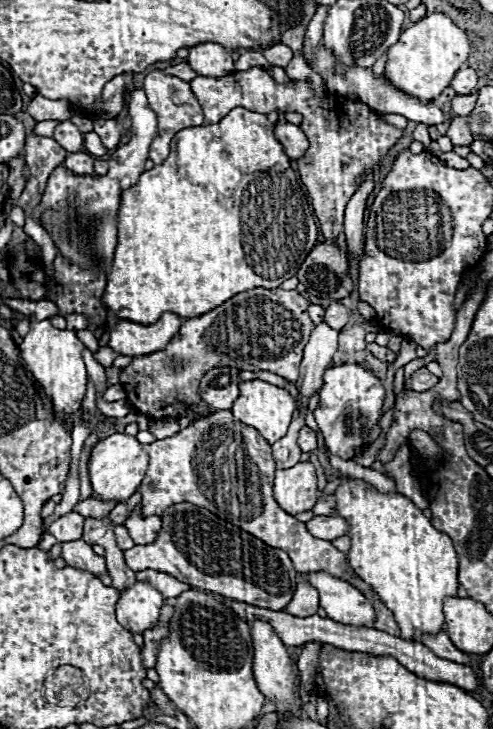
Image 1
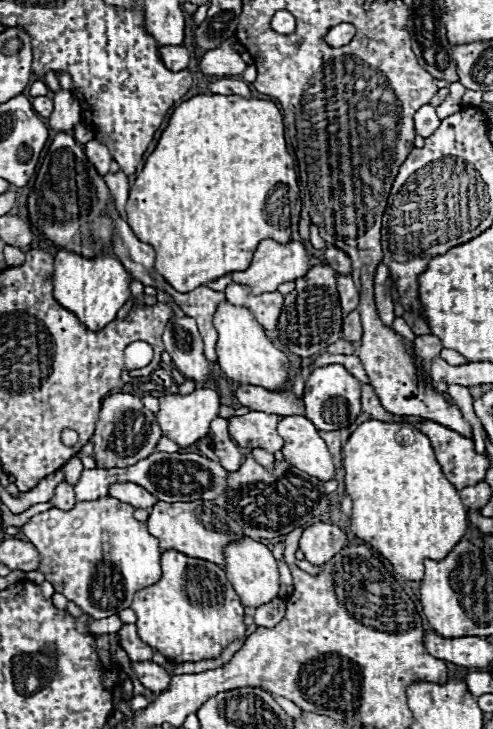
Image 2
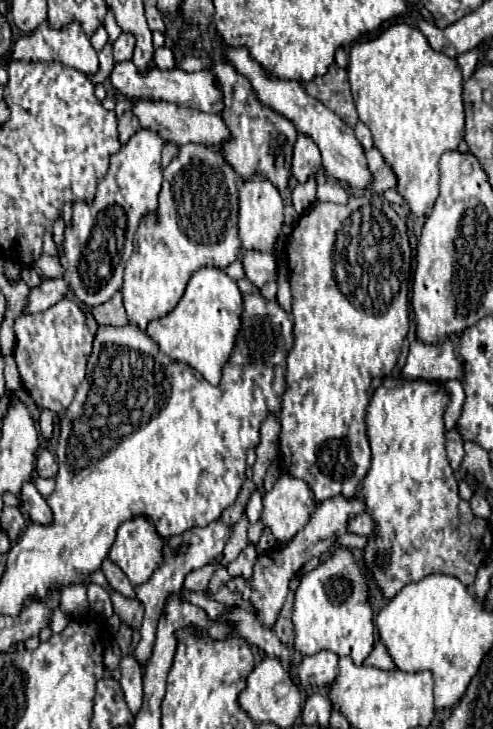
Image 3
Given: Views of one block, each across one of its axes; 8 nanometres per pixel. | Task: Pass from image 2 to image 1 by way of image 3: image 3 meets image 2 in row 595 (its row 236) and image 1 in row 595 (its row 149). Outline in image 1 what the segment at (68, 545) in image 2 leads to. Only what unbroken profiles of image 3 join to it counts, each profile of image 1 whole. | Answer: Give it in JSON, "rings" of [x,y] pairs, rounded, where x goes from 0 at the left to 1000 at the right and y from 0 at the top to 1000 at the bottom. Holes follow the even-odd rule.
{"rings":[[[276,798],[268,807],[243,812],[235,850],[268,870],[292,870],[292,864],[316,859],[325,831],[333,831],[333,818],[300,798]]]}

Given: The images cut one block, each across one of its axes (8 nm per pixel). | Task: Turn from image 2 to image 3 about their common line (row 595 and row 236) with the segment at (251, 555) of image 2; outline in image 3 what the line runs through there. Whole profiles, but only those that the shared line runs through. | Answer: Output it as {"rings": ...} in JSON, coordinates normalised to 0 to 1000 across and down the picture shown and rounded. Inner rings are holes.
{"rings":[[[507,244],[487,255],[487,269],[483,269],[483,326],[491,332],[495,343],[515,343],[515,346],[556,346],[560,326],[572,313],[572,272],[564,261],[540,247],[540,244]]]}

